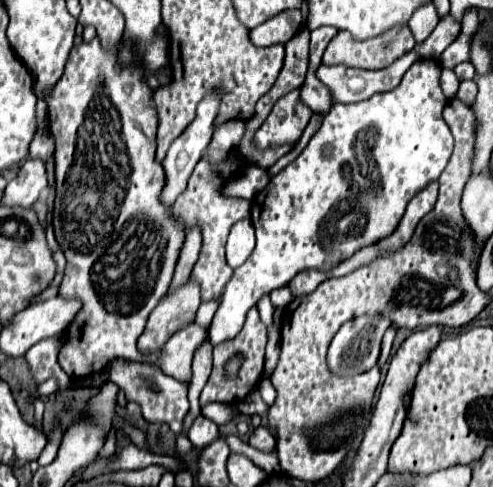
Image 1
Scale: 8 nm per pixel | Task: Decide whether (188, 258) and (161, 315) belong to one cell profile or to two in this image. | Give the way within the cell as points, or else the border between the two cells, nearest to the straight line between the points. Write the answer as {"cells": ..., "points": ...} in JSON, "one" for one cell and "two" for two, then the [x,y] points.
{"cells":"two","points":[[168,292],[174,291],[177,287],[184,285],[191,277]]}

